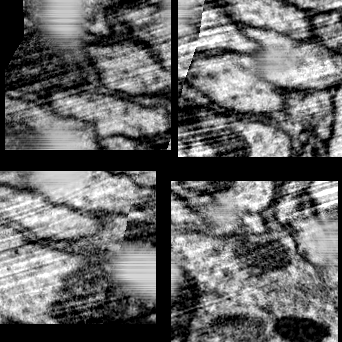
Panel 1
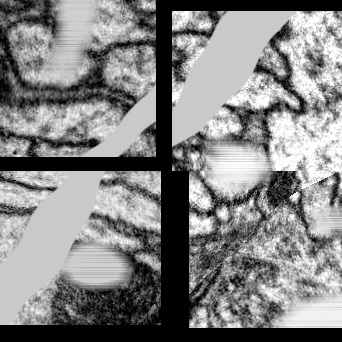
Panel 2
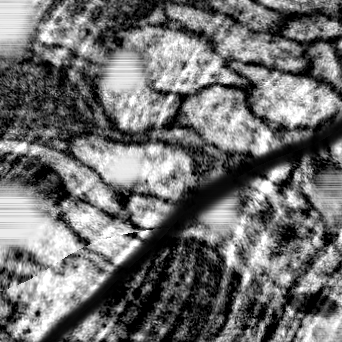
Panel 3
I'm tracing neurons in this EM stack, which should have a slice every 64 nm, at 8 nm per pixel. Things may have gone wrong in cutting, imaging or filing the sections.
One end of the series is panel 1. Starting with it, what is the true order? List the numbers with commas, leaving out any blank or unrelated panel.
1, 3, 2

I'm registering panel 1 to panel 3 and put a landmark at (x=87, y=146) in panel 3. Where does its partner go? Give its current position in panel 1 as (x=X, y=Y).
(x=89, y=102)

